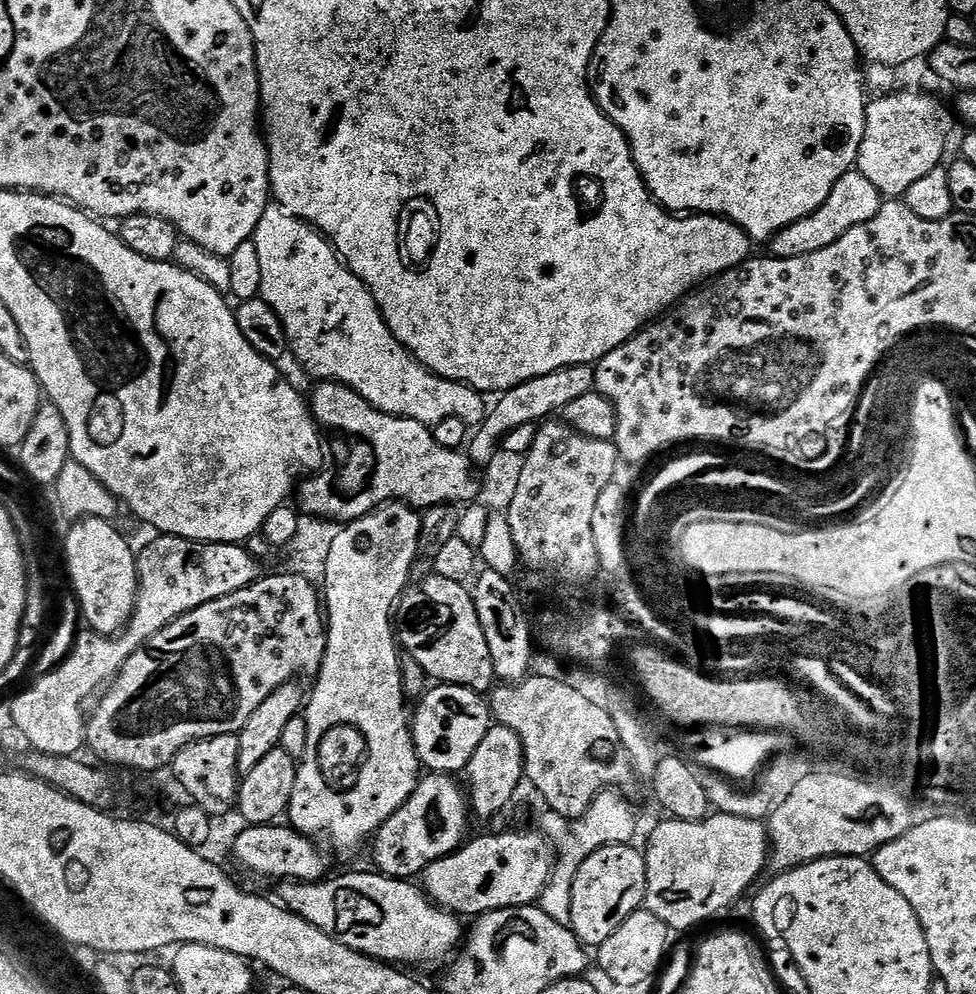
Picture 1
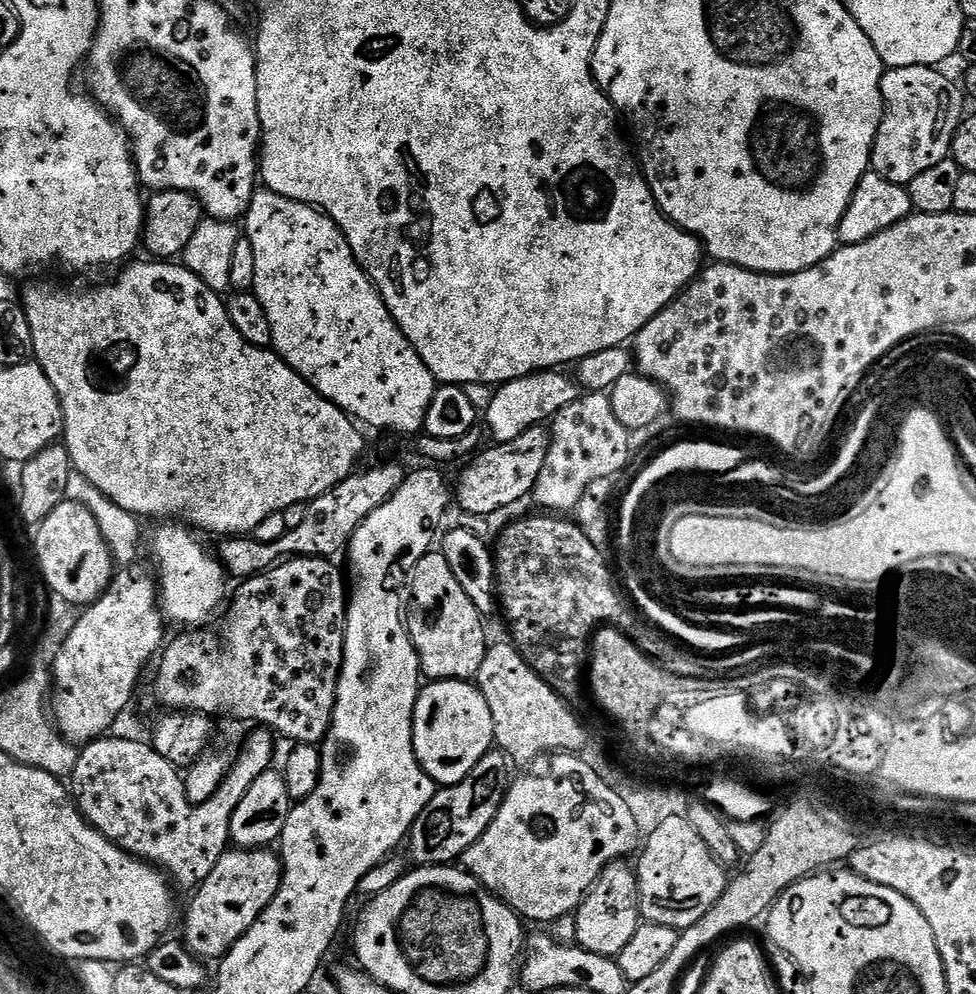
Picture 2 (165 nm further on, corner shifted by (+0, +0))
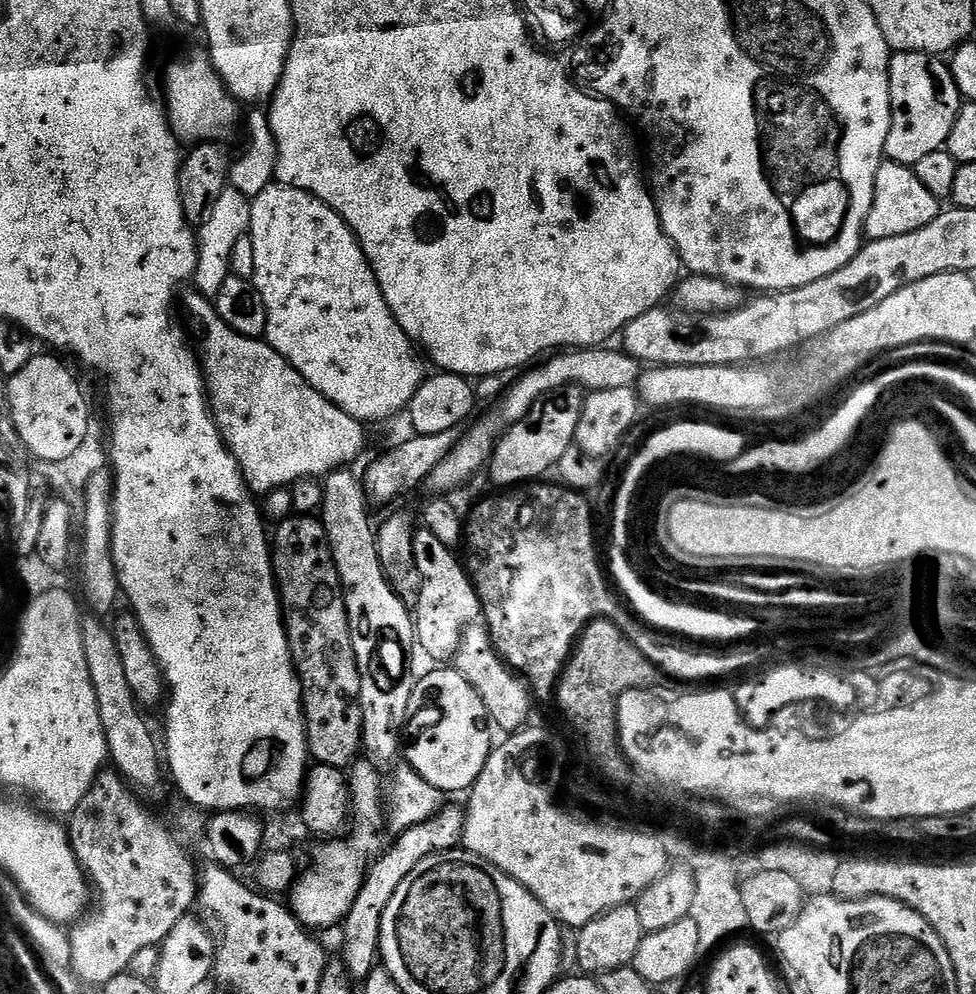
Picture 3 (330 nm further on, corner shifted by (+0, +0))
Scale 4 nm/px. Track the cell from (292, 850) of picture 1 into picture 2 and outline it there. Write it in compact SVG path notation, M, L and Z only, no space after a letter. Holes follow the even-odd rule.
M237 848L224 852L218 866L195 889L192 905L184 916L182 943L193 956L205 962L219 961L270 906L280 889L284 866L275 851L268 848Z

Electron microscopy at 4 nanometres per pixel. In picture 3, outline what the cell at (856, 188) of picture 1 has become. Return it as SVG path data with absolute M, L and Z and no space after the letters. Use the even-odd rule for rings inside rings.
M890 159L878 166L878 178L874 178L874 202L870 202L870 214L866 214L864 234L868 240L882 238L898 238L898 234L910 234L910 230L918 230L922 226L930 226L934 218L942 211L941 201L937 200L922 182L918 182L918 174L907 164L899 164Z

